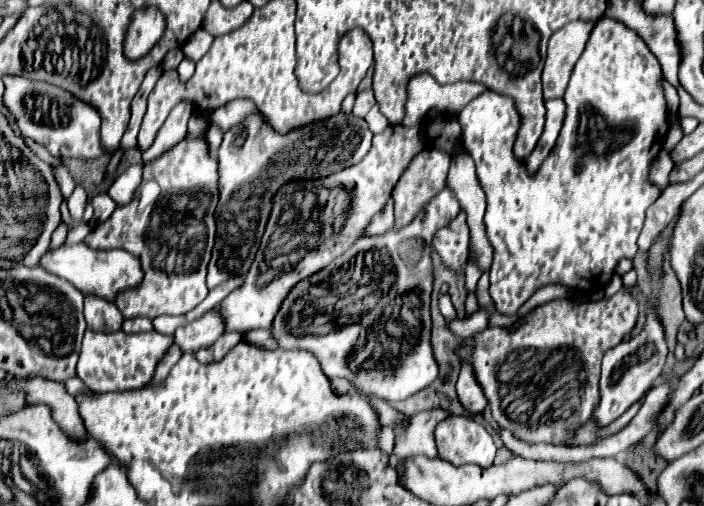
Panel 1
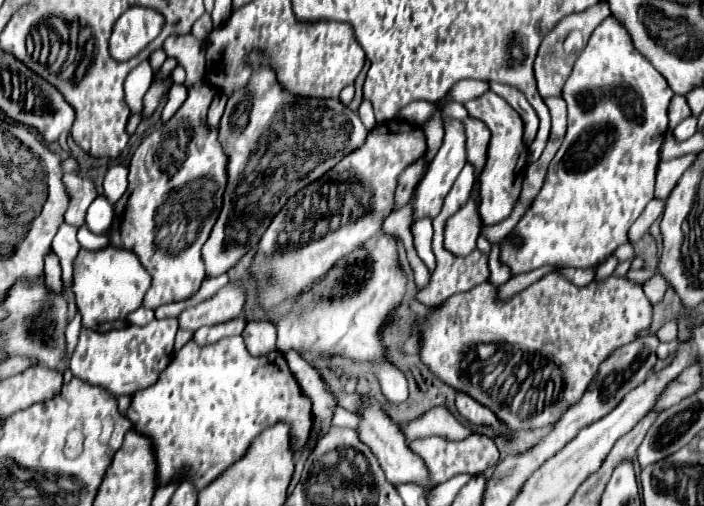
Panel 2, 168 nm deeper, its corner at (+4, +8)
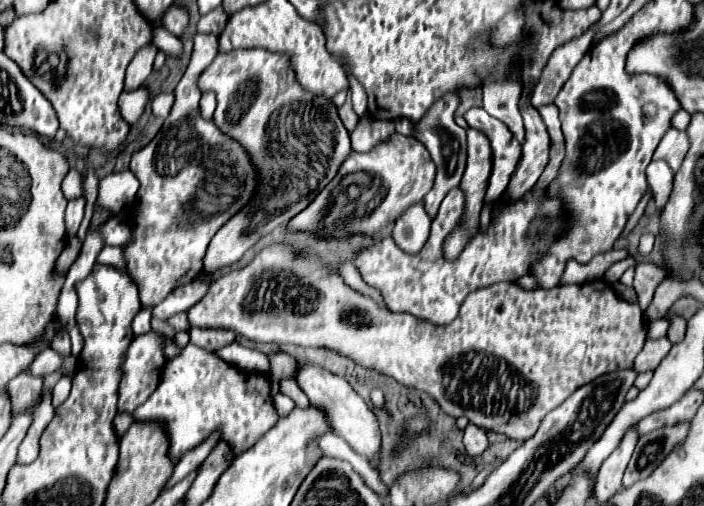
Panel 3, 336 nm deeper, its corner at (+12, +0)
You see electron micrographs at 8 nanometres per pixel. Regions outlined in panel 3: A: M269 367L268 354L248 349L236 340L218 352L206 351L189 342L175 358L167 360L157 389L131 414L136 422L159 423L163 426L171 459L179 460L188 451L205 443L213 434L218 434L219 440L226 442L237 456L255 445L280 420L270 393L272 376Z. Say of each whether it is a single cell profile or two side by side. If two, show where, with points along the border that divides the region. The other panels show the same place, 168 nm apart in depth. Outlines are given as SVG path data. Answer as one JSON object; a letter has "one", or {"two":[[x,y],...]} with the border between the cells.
{"A":{"two":[[216,354],[243,370],[268,372]]}}

